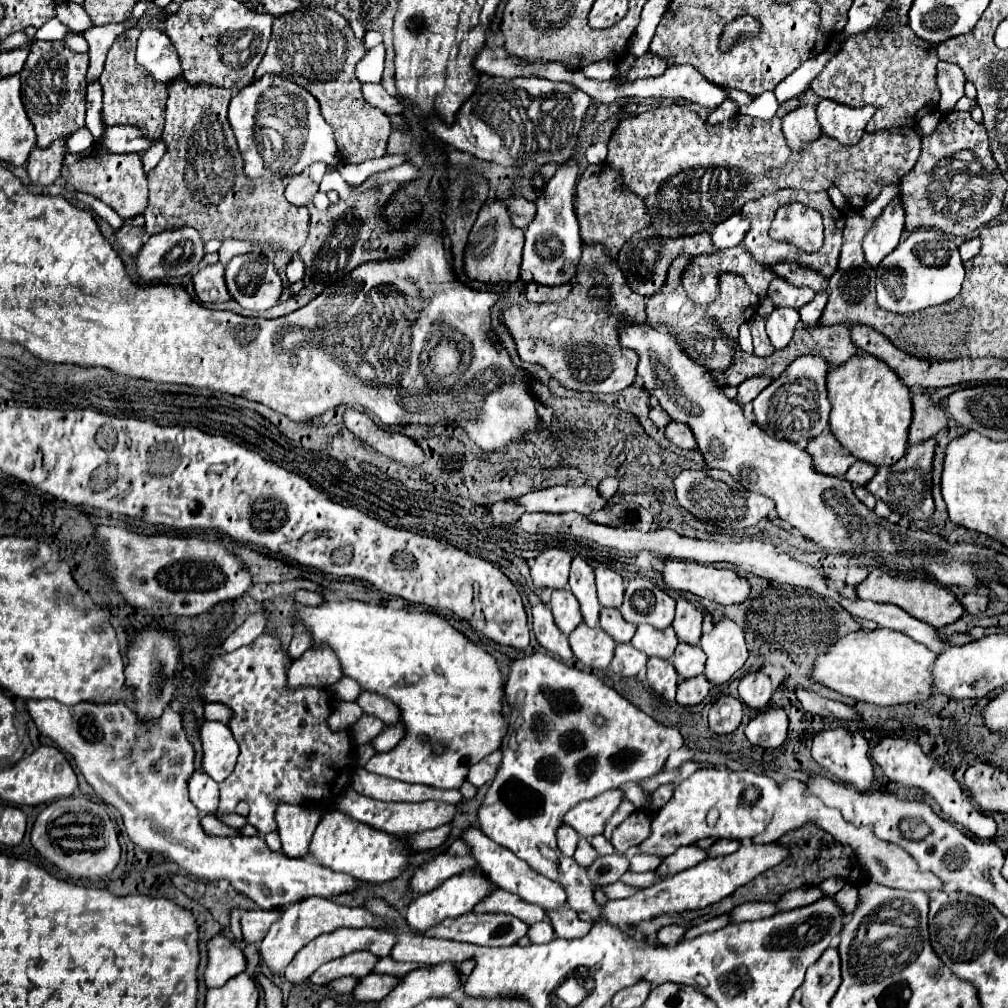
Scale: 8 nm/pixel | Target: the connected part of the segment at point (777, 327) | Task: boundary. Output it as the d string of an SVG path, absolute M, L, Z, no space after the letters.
M776 307L772 315L766 319L766 333L768 333L770 343L776 349L786 349L794 337L798 323L800 323L798 311Z

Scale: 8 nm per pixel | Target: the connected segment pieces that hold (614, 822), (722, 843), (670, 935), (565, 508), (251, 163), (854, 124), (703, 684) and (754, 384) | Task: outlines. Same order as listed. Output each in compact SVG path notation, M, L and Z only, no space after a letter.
M624 799L624 801L618 805L618 809L612 813L612 817L606 821L606 827L604 827L604 833L602 833L602 835L604 835L606 839L610 839L610 837L612 837L612 831L614 831L634 809L636 809L634 803L630 803L630 801Z
M718 839L710 849L708 849L708 857L718 857L718 855L730 855L734 853L742 843L736 839Z
M668 925L664 929L658 931L658 939L660 943L674 945L682 938L683 934L686 932L687 928L680 925Z
M580 485L580 487L550 487L526 493L516 499L516 503L524 505L526 511L546 511L546 513L568 513L576 511L580 515L590 515L606 507L606 499L598 493L596 487Z
M264 75L240 89L228 109L246 175L252 179L284 179L302 173L308 165L322 161L338 165L338 147L332 127L320 115L318 101L300 85L280 75Z
M822 99L816 113L824 135L836 139L840 145L856 145L862 139L864 127L872 119L874 109L856 109L832 99Z
M704 675L700 677L692 677L692 679L684 679L678 683L678 691L676 691L676 701L680 705L698 705L710 691L710 683Z
M750 377L742 385L738 385L738 399L740 399L740 403L744 405L748 401L754 401L758 397L758 393L762 389L766 389L770 383L772 383L770 377Z

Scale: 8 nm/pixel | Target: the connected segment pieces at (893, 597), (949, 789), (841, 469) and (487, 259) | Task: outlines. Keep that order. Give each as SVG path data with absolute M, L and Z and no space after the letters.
M880 567L874 569L864 583L858 585L858 597L870 599L870 601L880 601L880 603L894 603L894 605L902 607L906 613L910 613L912 617L916 617L936 629L958 621L964 613L964 607L960 605L958 597L950 589L946 589L926 577L912 577L912 575L904 575L904 573L890 575L890 571L880 569Z
M886 737L882 739L872 751L870 751L872 759L882 767L882 771L888 775L888 779L898 781L906 787L920 787L924 789L930 797L934 797L942 809L942 813L952 819L956 825L968 829L974 837L978 839L992 839L996 835L996 821L984 813L980 813L970 797L966 797L966 793L962 791L960 783L956 781L956 777L946 771L944 767L940 767L940 763L932 757L928 757L922 747L916 741L908 741L908 739L896 739L896 737Z
M822 433L820 437L810 439L806 453L812 457L816 471L834 477L842 477L856 461L856 457L844 449L832 433Z
M492 201L490 205L482 207L468 235L468 243L464 249L464 273L468 275L468 279L482 281L482 283L518 281L522 245L524 245L524 233L512 227L512 221L508 221L508 209L504 209L504 203Z

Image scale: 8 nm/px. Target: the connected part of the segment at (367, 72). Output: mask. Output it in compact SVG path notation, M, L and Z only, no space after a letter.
M384 45L368 49L356 67L356 77L362 83L380 83L384 71Z

